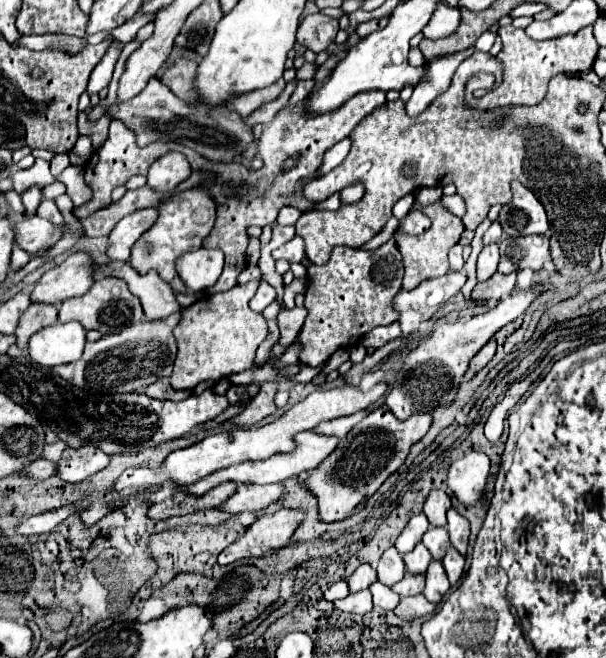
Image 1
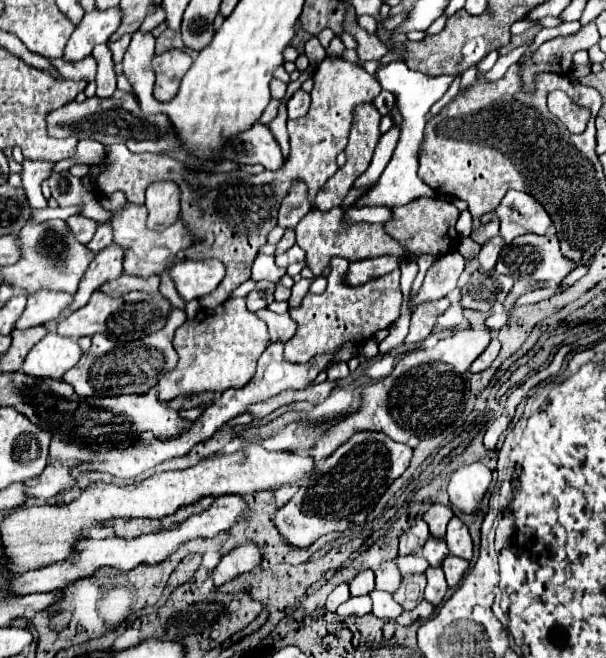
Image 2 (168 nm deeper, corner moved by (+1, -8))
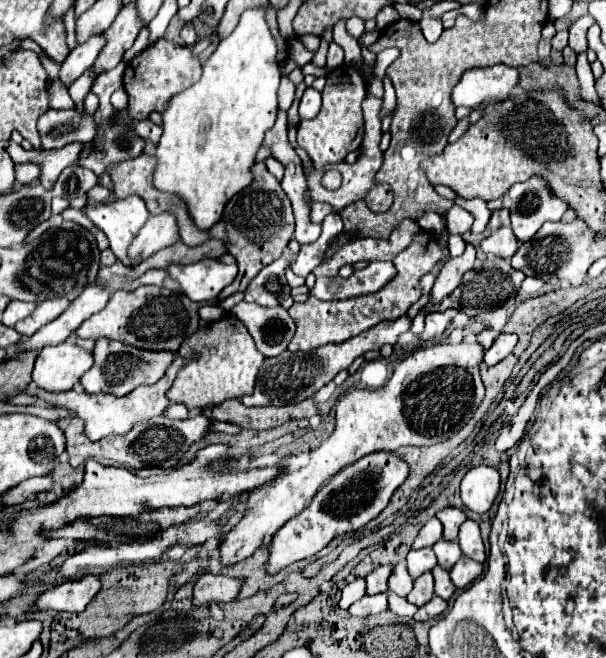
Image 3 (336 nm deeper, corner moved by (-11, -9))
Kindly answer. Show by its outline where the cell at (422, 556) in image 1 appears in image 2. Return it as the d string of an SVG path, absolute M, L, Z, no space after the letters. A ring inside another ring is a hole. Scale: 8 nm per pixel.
M420 554L398 556L398 558L396 558L396 562L398 562L398 568L400 568L402 576L406 576L406 574L420 574L420 572L424 572L424 570L428 568L426 558L424 558L424 556L420 556Z

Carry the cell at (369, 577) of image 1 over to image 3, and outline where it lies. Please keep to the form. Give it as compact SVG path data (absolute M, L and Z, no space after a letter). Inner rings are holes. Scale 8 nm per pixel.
M386 565L386 567L378 567L374 569L368 577L366 577L366 593L368 595L376 595L376 593L386 593L386 583L388 583L388 575L390 575L392 567Z

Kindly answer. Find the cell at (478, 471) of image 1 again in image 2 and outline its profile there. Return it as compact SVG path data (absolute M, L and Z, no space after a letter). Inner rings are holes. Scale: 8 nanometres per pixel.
M480 462L460 466L450 476L450 484L448 484L450 504L466 514L476 512L490 486L490 480L492 480L492 472Z

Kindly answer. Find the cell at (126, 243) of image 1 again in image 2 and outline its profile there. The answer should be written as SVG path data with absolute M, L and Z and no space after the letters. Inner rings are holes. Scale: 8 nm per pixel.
M112 244L112 246L108 246L106 250L98 252L96 258L92 260L92 264L88 266L86 274L82 276L80 288L78 288L78 292L74 294L74 300L72 300L72 304L68 306L66 314L82 308L82 306L90 300L90 294L92 294L94 290L98 290L102 284L118 278L118 276L122 274L122 258L124 258L122 248L116 246L116 244Z

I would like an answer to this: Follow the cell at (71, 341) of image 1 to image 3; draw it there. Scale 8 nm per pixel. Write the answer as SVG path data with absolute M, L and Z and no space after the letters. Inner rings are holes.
M72 341L44 347L38 353L32 381L46 391L68 391L92 367L92 353Z

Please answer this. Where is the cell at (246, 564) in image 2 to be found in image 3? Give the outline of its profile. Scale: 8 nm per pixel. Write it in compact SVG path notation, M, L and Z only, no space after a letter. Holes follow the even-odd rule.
M202 573L194 585L194 605L214 601L234 601L240 593L240 579L228 575Z

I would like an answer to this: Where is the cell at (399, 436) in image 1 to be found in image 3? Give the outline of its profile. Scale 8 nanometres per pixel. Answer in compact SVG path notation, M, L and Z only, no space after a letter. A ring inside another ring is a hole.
M376 451L362 459L358 459L354 465L346 467L344 471L338 471L334 479L330 479L310 501L310 505L296 517L292 517L288 523L284 523L274 539L270 549L270 561L268 561L268 573L276 573L300 559L314 557L320 549L324 549L334 537L358 531L366 523L370 523L378 513L388 505L392 493L408 479L410 467L404 463L404 459L390 451Z

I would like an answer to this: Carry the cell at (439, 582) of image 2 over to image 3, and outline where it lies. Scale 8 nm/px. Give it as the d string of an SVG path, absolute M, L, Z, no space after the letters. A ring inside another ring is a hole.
M436 565L432 569L432 575L434 575L434 591L436 591L436 595L448 601L452 597L452 593L456 591L454 583L450 581L450 573L446 569L442 569L440 565Z

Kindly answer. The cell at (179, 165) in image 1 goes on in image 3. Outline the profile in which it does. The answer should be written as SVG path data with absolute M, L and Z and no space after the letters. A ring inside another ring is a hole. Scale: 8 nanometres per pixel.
M164 211L160 215L154 215L148 219L148 223L140 229L140 235L132 241L130 247L130 259L140 263L142 259L150 257L152 253L170 247L180 239L176 217L170 211Z

